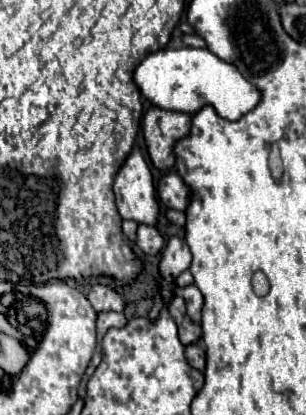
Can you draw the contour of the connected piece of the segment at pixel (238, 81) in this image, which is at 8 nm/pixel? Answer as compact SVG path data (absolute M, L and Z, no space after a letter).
M160 49L148 55L134 71L134 81L140 91L152 101L152 105L168 111L198 113L204 105L212 105L222 119L238 121L244 113L250 113L262 99L260 89L246 81L236 65L216 57L210 49Z

